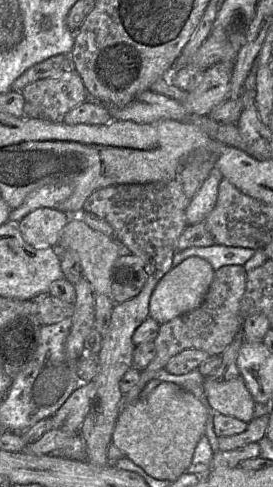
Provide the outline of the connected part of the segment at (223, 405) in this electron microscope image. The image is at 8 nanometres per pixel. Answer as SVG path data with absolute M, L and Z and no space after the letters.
M241 376L228 381L204 377L204 391L213 412L249 423L254 419L255 401Z

